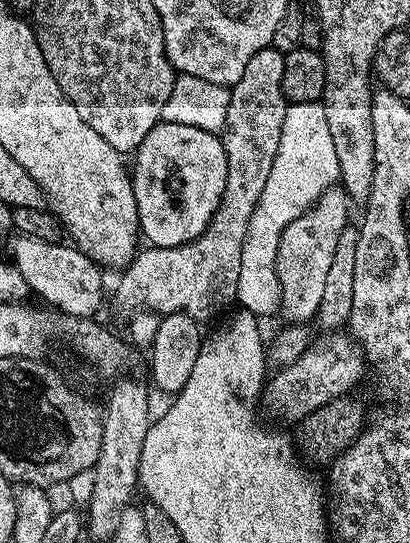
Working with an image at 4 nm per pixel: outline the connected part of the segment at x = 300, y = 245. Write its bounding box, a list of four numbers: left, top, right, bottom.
[277,186,351,321]

